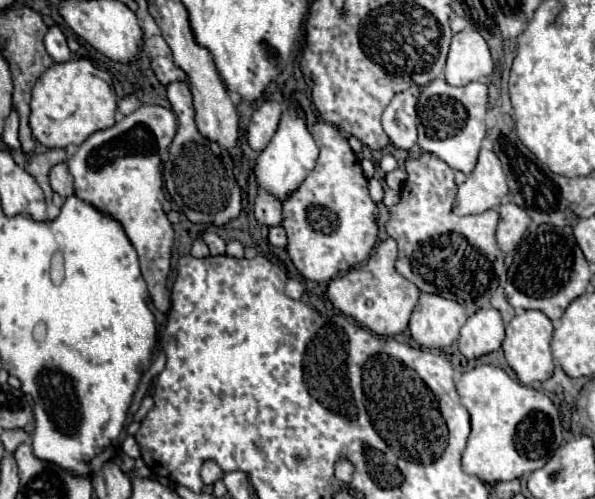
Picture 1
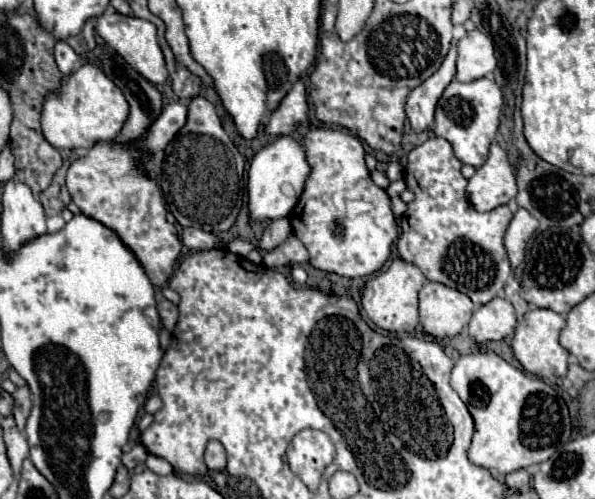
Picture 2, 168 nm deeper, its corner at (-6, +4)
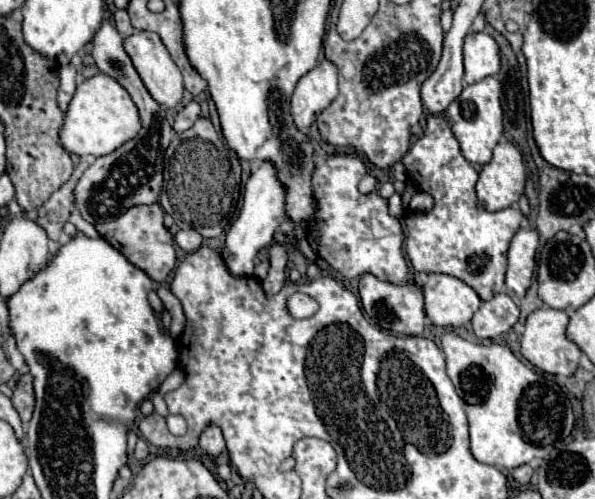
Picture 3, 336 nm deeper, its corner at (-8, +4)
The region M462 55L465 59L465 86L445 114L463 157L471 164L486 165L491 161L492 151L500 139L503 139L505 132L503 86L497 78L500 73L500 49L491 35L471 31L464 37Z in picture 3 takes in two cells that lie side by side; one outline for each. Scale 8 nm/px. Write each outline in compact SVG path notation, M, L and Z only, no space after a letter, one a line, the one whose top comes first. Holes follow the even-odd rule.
M469 32L462 48L465 59L465 84L482 81L500 73L500 49L495 39L486 32Z
M490 76L477 83L465 84L459 98L449 105L445 114L459 142L463 157L471 164L486 165L489 163L495 145L503 139L505 132L503 86L498 78Z

